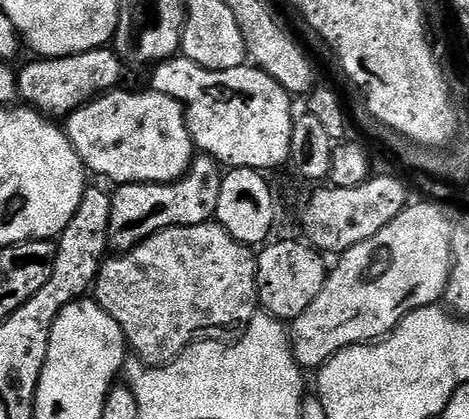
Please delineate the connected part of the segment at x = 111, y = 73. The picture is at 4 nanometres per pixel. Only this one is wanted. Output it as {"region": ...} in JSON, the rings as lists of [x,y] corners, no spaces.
{"region":[[[105,47],[102,49],[91,49],[82,51],[74,55],[65,57],[45,57],[43,59],[32,59],[29,65],[19,66],[16,74],[19,100],[29,109],[34,109],[38,113],[44,114],[49,119],[64,119],[75,109],[80,109],[83,105],[93,101],[96,97],[101,97],[104,93],[111,93],[113,89],[121,84],[124,77],[125,62],[120,60],[115,48]]]}

